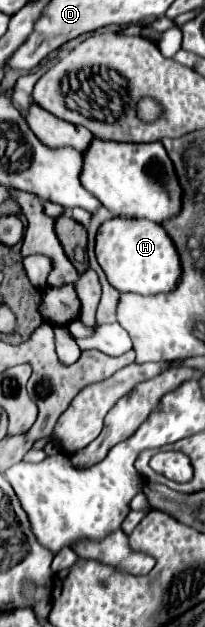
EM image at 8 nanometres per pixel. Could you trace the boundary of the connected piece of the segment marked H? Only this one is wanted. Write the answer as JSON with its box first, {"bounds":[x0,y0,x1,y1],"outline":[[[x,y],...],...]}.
{"bounds":[96,217,180,293],"outline":[[[112,217],[104,221],[96,235],[96,259],[110,285],[120,293],[166,293],[172,291],[180,281],[178,251],[168,233],[152,221],[130,217]]]}

